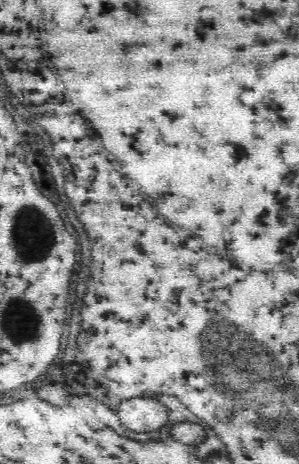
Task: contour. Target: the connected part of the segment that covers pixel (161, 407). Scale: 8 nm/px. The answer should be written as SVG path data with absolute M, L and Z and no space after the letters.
M130 398L120 404L122 426L134 432L151 432L169 423L169 408L154 398Z

